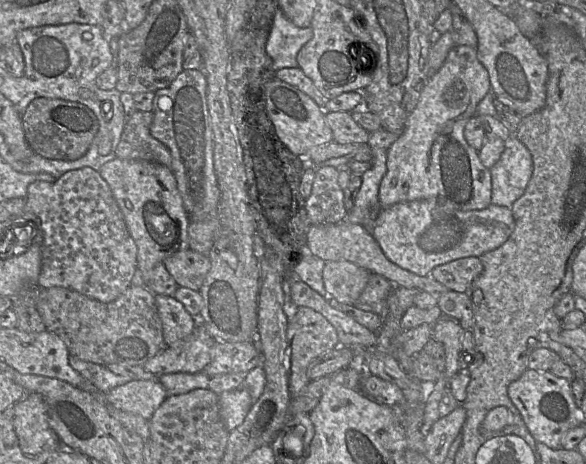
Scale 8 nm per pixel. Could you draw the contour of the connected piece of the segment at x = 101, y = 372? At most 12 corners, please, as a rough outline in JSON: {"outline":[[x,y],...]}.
{"outline":[[70,355],[73,370],[101,393],[130,382],[128,376]]}

